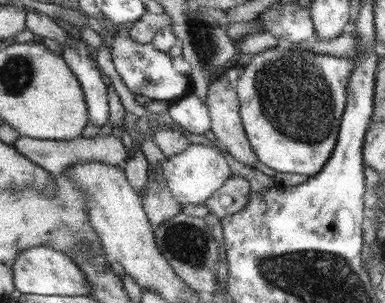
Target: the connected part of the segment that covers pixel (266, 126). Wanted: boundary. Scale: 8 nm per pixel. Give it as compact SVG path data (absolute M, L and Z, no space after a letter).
M277 45L251 55L249 63L242 66L235 90L240 100L240 117L244 132L258 161L277 173L307 177L319 175L332 158L339 140L340 120L344 116L345 107L348 106L349 79L353 76L355 66L357 64L354 59L311 52L301 46L286 49Z

